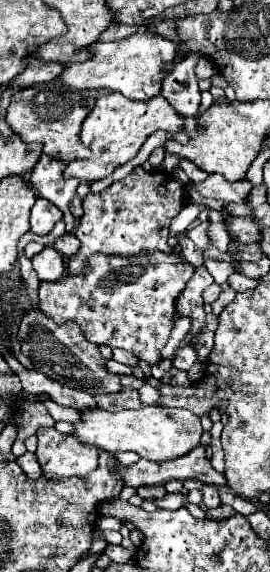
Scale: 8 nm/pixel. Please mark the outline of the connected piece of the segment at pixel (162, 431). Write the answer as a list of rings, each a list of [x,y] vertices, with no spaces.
[[[142,407],[136,411],[88,411],[84,413],[84,421],[76,423],[76,437],[82,443],[96,445],[104,451],[134,451],[148,461],[170,461],[190,453],[200,445],[202,425],[200,417],[194,417],[192,411],[186,409],[166,409],[166,407]]]

